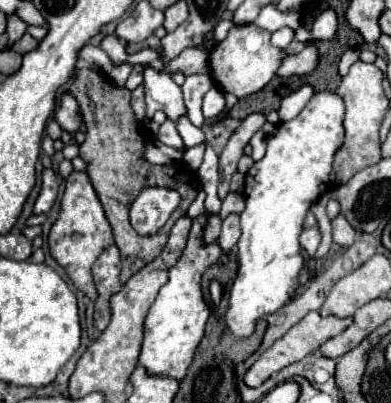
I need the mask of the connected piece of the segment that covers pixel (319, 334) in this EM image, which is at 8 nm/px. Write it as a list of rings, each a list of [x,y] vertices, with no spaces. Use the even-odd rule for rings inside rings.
[[[319,311],[307,313],[307,315],[305,315],[297,325],[293,325],[281,339],[277,339],[267,351],[261,353],[261,357],[259,357],[259,359],[253,363],[253,367],[247,371],[245,383],[247,383],[249,387],[259,387],[259,385],[261,385],[265,379],[269,379],[273,373],[281,371],[283,367],[287,367],[287,365],[291,365],[291,363],[297,363],[297,361],[301,361],[303,357],[307,357],[309,353],[317,351],[327,339],[339,335],[339,333],[341,333],[343,329],[347,329],[351,323],[353,323],[351,317],[321,317]]]

